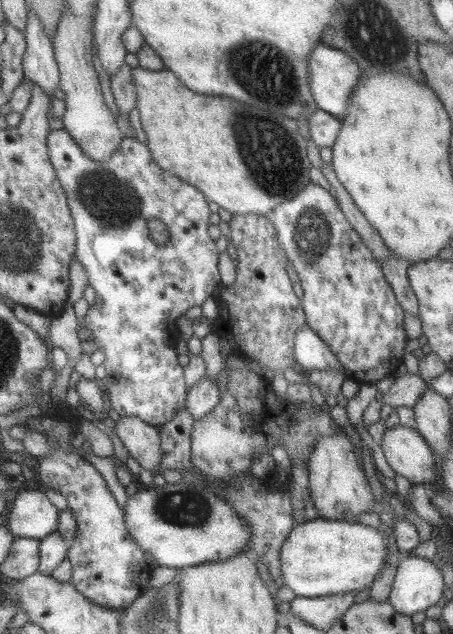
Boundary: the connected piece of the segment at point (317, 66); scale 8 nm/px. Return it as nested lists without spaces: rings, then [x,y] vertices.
[[[317,43],[317,46],[307,57],[307,70],[307,85],[317,107],[332,115],[335,119],[343,119],[347,111],[349,96],[351,96],[353,88],[357,86],[357,82],[363,74],[362,69],[343,51]]]

